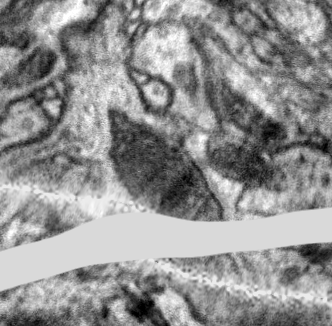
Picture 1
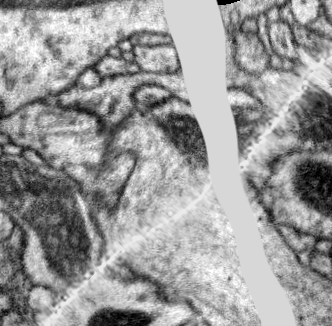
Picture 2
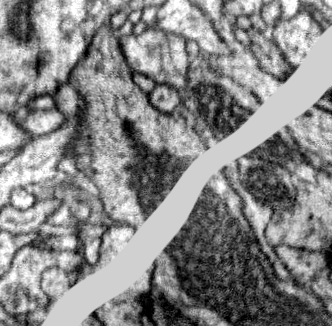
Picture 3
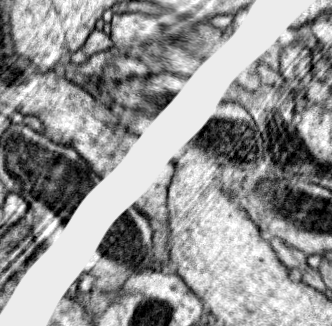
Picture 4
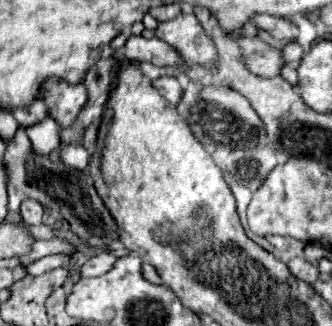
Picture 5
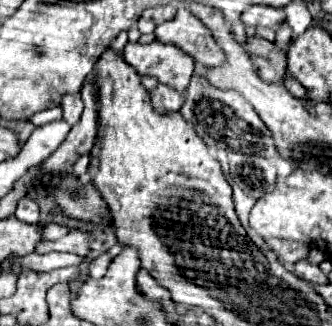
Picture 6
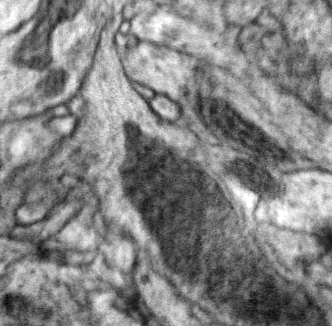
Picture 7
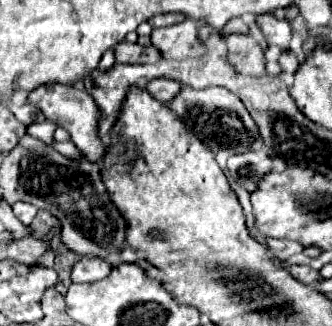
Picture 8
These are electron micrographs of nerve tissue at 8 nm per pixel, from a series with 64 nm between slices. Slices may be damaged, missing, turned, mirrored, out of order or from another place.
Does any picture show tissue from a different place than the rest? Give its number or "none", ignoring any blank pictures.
none

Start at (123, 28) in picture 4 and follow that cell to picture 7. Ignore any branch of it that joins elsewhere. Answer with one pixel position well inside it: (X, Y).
(169, 29)

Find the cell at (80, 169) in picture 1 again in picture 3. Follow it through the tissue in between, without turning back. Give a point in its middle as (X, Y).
(16, 221)

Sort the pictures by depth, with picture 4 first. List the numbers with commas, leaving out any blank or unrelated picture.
4, 2, 8, 5, 6, 3, 7, 1

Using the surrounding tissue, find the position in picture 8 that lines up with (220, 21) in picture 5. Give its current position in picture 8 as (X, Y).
(220, 22)

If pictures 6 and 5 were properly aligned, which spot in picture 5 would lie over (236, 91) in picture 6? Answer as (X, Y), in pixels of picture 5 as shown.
(237, 90)

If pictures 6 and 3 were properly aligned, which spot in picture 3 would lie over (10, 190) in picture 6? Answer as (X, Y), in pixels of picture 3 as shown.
(0, 177)

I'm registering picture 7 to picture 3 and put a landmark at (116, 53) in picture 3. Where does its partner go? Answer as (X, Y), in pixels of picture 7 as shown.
(114, 64)

